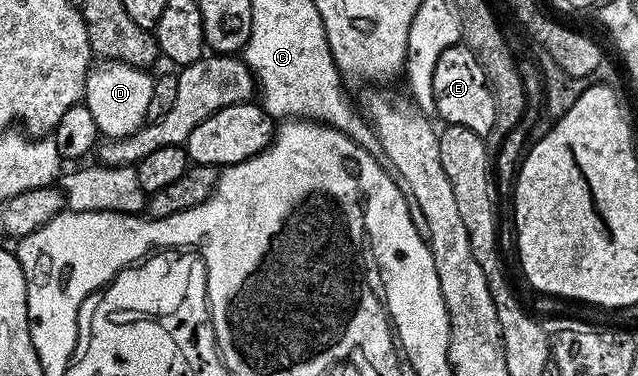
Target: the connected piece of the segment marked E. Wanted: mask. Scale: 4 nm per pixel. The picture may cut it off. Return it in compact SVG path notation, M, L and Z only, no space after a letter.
M463 42L451 44L438 54L438 62L434 66L434 106L435 115L441 116L444 124L466 126L466 130L474 130L474 134L485 138L494 132L494 94L482 66L478 66L478 58L474 58L474 50L467 48Z

